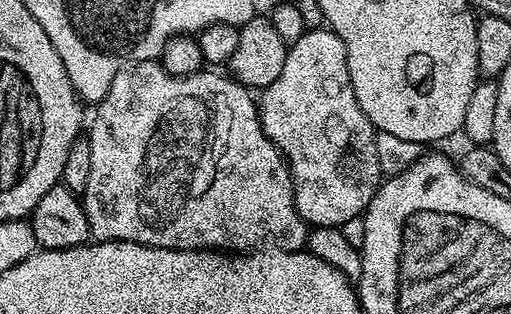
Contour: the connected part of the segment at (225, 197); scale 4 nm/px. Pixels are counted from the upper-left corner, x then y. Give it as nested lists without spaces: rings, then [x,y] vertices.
[[[159,62],[133,63],[124,67],[110,81],[110,89],[100,103],[95,104],[96,116],[91,116],[92,132],[86,135],[90,145],[90,181],[82,196],[84,212],[88,218],[91,238],[96,241],[126,241],[147,247],[165,247],[179,251],[223,251],[225,253],[251,253],[254,251],[299,251],[308,239],[309,224],[298,213],[292,192],[292,174],[280,150],[266,137],[260,124],[257,100],[249,88],[243,87],[227,74],[215,75],[215,70],[201,69],[197,75],[174,77],[167,75]]]

